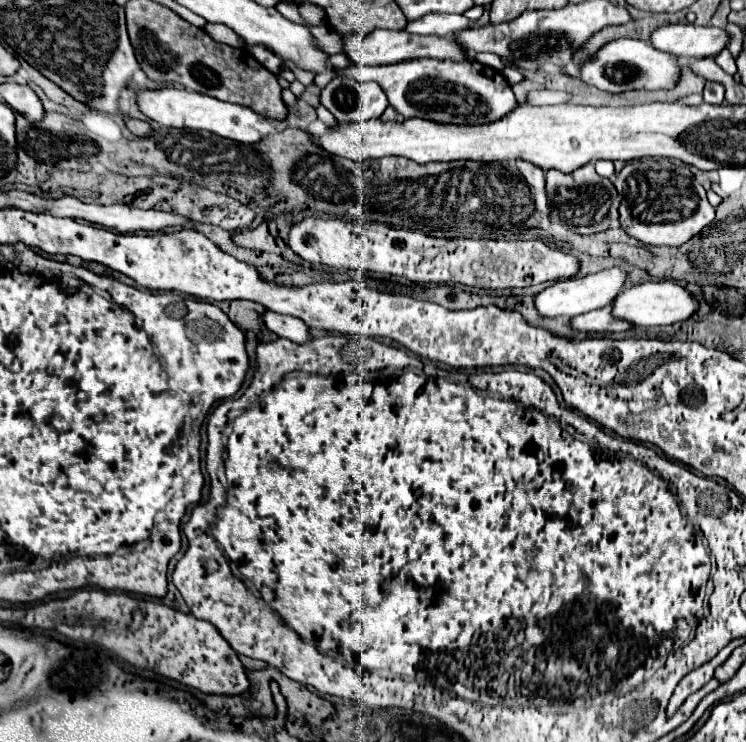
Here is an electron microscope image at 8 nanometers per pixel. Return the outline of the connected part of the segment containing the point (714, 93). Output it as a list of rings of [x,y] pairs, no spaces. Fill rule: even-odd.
[[[707,82],[705,92],[703,92],[703,100],[709,104],[723,104],[723,100],[725,100],[723,94],[725,94],[725,90],[717,82]]]

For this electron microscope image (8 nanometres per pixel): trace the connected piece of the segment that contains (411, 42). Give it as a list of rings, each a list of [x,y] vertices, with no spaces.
[[[373,30],[369,34],[349,34],[341,36],[343,40],[343,54],[351,58],[357,66],[381,66],[381,64],[395,64],[411,58],[441,58],[441,60],[463,60],[465,50],[455,42],[453,36],[419,36],[409,34],[403,30]]]

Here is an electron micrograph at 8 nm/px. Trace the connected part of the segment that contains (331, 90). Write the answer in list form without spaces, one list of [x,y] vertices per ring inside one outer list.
[[[335,76],[321,90],[321,104],[337,122],[379,118],[387,108],[387,96],[375,82],[361,82],[349,76]]]

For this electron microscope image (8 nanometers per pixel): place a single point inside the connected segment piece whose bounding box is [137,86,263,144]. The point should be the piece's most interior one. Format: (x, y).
(173, 107)

